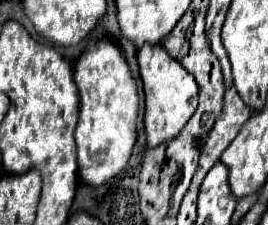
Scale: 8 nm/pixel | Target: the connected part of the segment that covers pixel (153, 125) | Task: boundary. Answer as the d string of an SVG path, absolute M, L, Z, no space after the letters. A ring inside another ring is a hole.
M161 46L141 48L137 52L137 62L139 62L141 80L143 80L143 92L145 92L143 124L145 124L147 146L155 148L163 144L165 140L175 140L181 128L185 128L185 124L191 120L193 112L197 110L197 82Z

